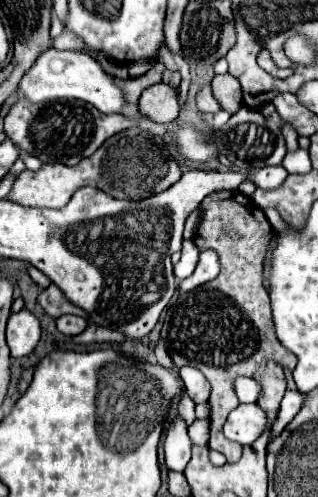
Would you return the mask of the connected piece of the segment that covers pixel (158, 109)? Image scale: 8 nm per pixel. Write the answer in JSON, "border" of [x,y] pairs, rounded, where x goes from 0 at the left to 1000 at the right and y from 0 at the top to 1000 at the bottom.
{"border":[[[497,167],[478,171],[465,179],[453,179],[453,187],[440,191],[434,203],[434,219],[440,227],[453,227],[453,235],[478,239],[484,247],[535,247],[560,235],[560,199],[553,199],[553,179],[541,179],[535,171]]]}

